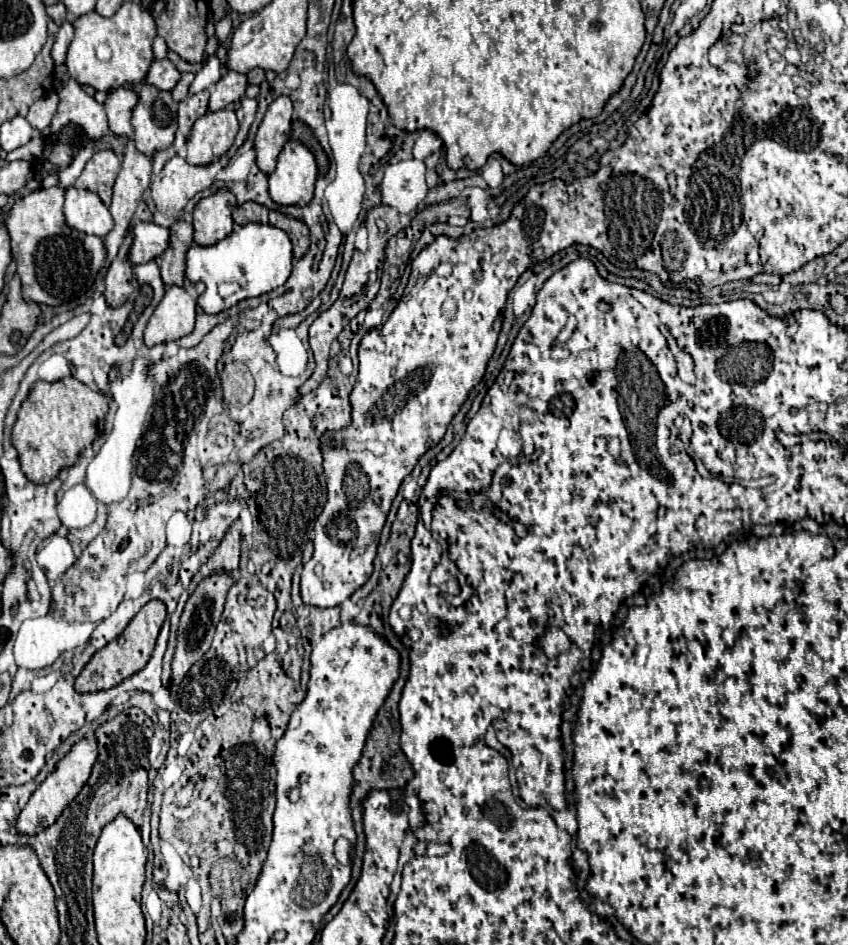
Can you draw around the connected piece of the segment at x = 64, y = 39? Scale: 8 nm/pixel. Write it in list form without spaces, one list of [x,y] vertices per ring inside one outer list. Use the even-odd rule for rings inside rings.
[[[70,18],[70,20],[66,20],[62,24],[62,28],[60,28],[58,36],[56,36],[56,42],[53,44],[51,54],[56,66],[65,62],[68,44],[70,44],[72,36],[74,36],[74,26],[72,26],[72,18]]]

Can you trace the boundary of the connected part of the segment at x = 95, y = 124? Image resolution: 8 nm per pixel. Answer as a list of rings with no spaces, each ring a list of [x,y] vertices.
[[[68,78],[58,92],[58,98],[58,112],[50,124],[53,135],[70,123],[82,126],[90,140],[100,140],[108,132],[104,106],[88,96],[78,80]]]

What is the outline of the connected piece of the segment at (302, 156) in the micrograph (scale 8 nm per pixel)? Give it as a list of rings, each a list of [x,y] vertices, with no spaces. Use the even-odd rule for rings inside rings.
[[[288,140],[278,156],[276,162],[276,170],[268,176],[270,178],[270,196],[276,204],[308,204],[314,196],[314,182],[318,178],[318,170],[316,170],[316,160],[312,156],[312,152],[300,144],[298,140]]]

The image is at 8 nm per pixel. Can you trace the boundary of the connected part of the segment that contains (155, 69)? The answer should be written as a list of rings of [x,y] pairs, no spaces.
[[[164,58],[164,60],[154,60],[148,76],[142,82],[135,84],[132,89],[138,93],[144,84],[152,84],[160,90],[172,90],[178,80],[180,80],[180,72],[168,58]]]

